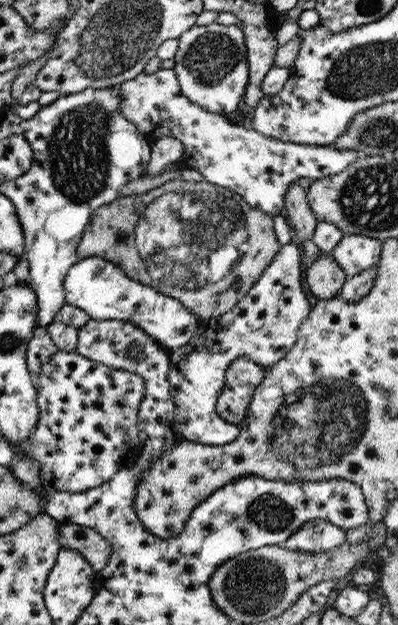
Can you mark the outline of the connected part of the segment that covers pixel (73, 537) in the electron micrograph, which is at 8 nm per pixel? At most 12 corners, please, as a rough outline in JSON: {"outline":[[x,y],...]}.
{"outline":[[57,526],[61,548],[102,572],[112,547],[93,528]]}

